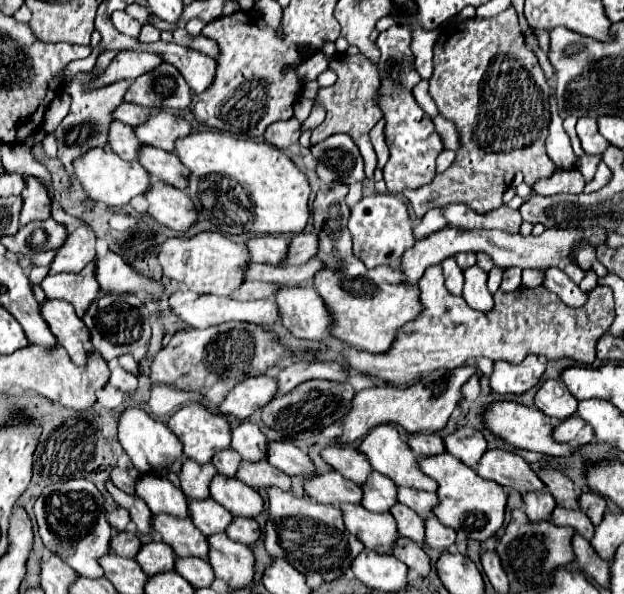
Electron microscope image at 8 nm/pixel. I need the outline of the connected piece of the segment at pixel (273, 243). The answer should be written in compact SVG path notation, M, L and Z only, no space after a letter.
M263 235L263 237L253 237L249 239L247 247L249 247L249 255L255 263L269 263L269 265L277 265L287 257L289 251L289 235Z

